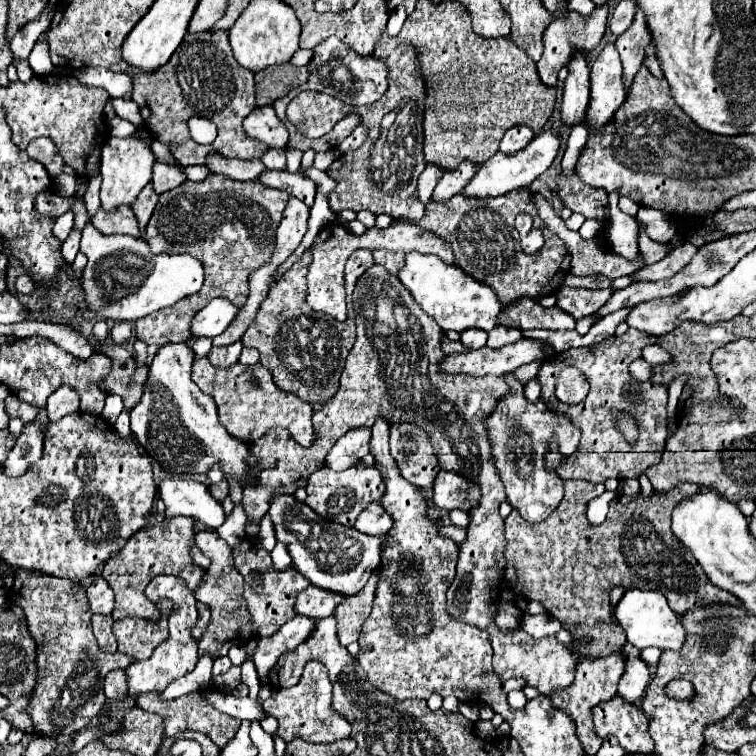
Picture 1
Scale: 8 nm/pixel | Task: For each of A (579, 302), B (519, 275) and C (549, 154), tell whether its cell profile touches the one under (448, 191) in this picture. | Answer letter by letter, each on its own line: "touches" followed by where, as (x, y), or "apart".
A: apart
B: touches (444, 202)
C: touches (470, 178)

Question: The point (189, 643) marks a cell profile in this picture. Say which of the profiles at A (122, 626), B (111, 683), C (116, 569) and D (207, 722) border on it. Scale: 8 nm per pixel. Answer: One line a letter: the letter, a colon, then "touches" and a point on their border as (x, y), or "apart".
A: touches (160, 642)
B: touches (126, 682)
C: touches (165, 574)
D: touches (147, 693)

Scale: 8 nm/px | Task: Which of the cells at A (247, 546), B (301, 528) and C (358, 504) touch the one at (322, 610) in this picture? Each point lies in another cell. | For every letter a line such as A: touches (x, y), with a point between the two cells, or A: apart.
A: touches (296, 598)
B: touches (327, 589)
C: apart

